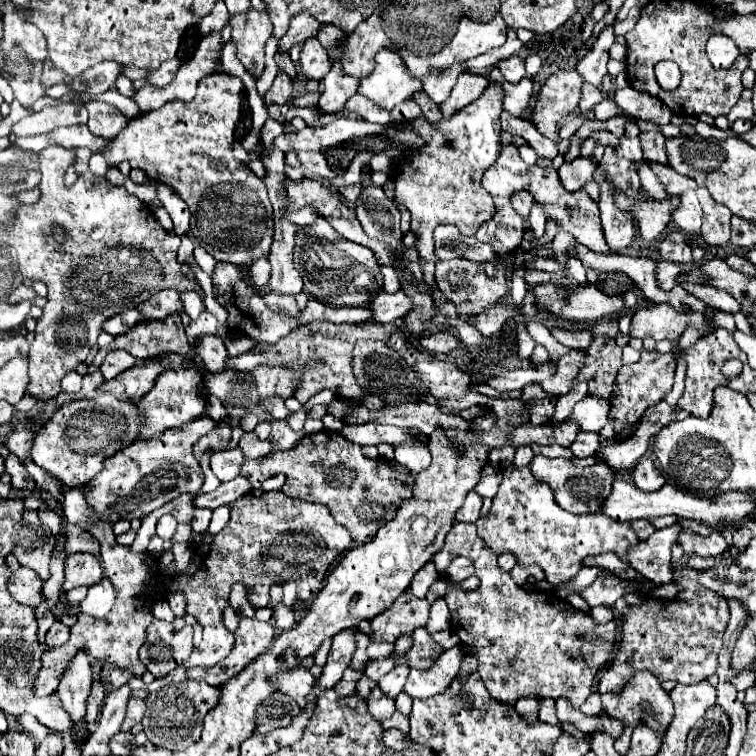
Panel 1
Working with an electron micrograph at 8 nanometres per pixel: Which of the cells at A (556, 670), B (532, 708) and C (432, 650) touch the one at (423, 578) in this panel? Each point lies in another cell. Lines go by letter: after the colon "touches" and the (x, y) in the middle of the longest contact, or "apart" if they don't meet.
A: touches (435, 568)
B: apart
C: apart

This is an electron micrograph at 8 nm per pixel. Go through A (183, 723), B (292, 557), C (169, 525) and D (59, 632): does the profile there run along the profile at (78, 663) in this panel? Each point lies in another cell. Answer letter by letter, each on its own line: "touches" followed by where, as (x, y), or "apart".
A: apart
B: touches (68, 666)
C: apart
D: apart

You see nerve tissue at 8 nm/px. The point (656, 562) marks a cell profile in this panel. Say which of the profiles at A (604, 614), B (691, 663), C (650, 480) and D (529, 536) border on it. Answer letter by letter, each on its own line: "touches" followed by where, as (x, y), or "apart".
A: apart
B: touches (663, 585)
C: apart
D: touches (631, 545)

